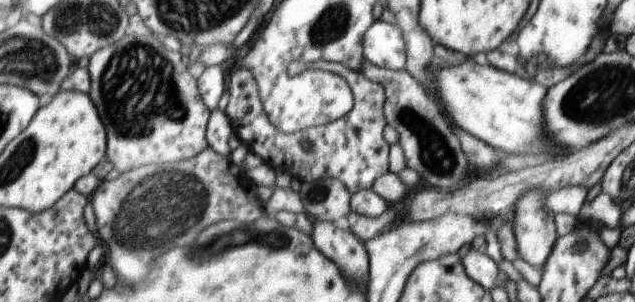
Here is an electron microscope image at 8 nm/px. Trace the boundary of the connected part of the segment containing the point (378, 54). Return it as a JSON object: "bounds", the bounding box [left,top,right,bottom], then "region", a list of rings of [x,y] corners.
{"bounds":[364,21,405,69],"region":[[[374,21],[364,36],[364,57],[378,68],[403,69],[405,50],[400,29],[394,23]]]}

